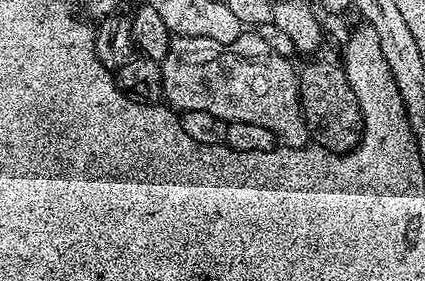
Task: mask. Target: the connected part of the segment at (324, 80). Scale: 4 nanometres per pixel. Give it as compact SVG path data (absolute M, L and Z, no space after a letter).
M315 61L299 73L301 114L307 123L312 144L329 153L352 153L361 143L365 120L361 117L359 99L347 79L344 68L333 61Z

